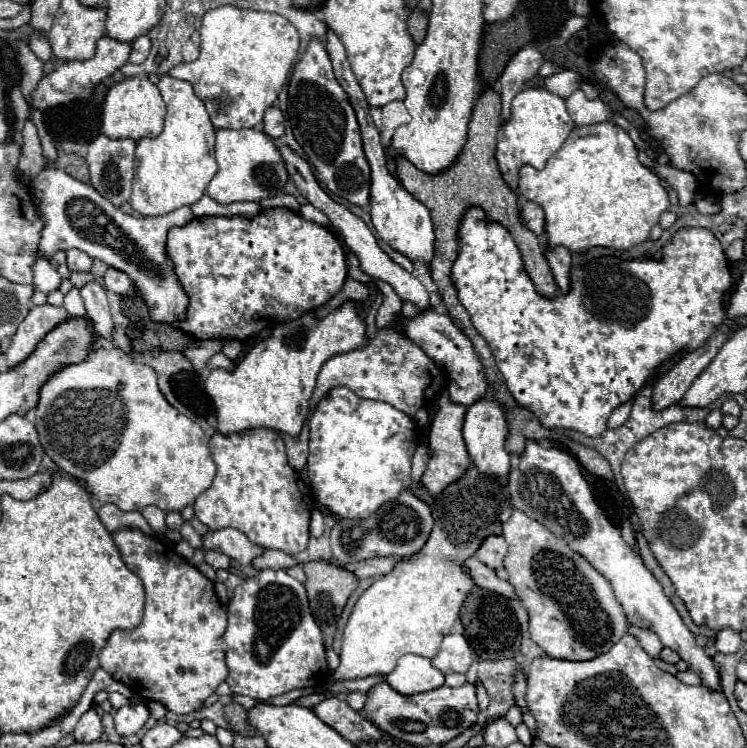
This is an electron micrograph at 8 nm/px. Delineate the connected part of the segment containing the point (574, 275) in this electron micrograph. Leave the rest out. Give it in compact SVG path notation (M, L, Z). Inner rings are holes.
M469 208L465 212L465 218L463 218L461 228L459 228L459 258L453 264L453 282L457 286L461 304L467 308L467 312L471 316L473 326L489 342L489 346L493 350L493 356L495 356L495 362L497 362L497 368L501 370L501 374L505 378L505 384L507 384L509 392L515 396L517 404L523 406L523 408L529 408L539 418L543 428L549 428L549 430L567 428L567 430L577 430L577 432L581 432L585 436L599 436L603 430L607 430L607 418L611 416L611 412L615 408L619 408L621 404L631 402L633 396L643 388L647 378L655 372L655 368L663 360L671 358L675 352L679 352L683 348L695 350L695 348L703 346L705 340L715 332L715 328L721 322L729 322L727 316L725 316L723 304L721 304L721 296L731 286L731 274L729 274L727 258L725 258L725 252L723 252L719 240L709 230L685 228L685 230L679 230L673 236L673 242L663 248L663 256L665 258L661 262L655 262L655 260L623 262L617 256L603 256L603 258L591 260L583 268L575 268L573 266L571 268L571 290L569 290L569 294L565 294L565 296L559 294L553 300L549 300L549 298L543 298L543 296L537 294L533 282L529 280L527 272L523 270L521 254L519 254L513 238L511 238L511 234L501 224L487 222L487 216L485 216L485 212L481 208Z

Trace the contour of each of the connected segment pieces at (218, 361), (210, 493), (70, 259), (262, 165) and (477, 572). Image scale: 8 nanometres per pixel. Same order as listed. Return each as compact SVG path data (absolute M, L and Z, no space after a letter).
M213 354L207 362L207 370L217 370L217 368L223 368L223 370L235 370L235 362L229 360L225 354Z
M253 428L227 436L215 432L209 440L209 450L217 474L213 486L195 500L195 516L209 530L237 528L263 548L287 554L305 550L309 540L309 516L315 502L311 490L287 464L281 434L271 428Z
M71 248L71 250L67 250L67 266L69 266L69 270L87 272L91 268L91 258L85 252Z
M241 128L241 130L217 130L217 144L215 144L215 158L219 164L217 174L207 186L207 194L221 202L259 202L269 196L277 196L283 192L289 176L283 164L283 158L273 144L273 140L253 128Z
M469 558L469 560L465 562L465 566L471 570L471 578L473 578L473 582L475 582L479 588L491 590L491 592L495 592L495 594L501 594L501 596L505 596L507 600L517 600L517 598L519 598L517 592L515 592L515 588L513 588L509 582L499 580L497 574L495 574L491 568L483 566L477 558Z

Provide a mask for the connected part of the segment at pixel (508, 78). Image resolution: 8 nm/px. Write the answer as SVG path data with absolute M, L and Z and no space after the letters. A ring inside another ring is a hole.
M523 46L507 64L505 72L499 78L501 84L501 102L503 102L503 120L507 122L507 118L511 116L511 100L515 98L515 94L519 94L525 86L525 82L529 82L541 68L543 64L543 56L537 48L533 46Z

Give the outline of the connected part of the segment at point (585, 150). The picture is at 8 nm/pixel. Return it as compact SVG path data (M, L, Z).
M611 122L577 126L563 142L561 150L547 160L543 170L523 166L519 194L525 200L537 202L545 210L545 234L549 246L567 246L567 250L573 254L585 254L597 246L611 250L631 250L649 238L651 228L669 208L667 190L659 184L659 178L639 164L635 144L629 134Z

